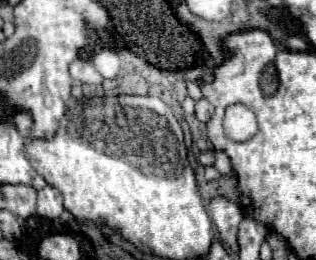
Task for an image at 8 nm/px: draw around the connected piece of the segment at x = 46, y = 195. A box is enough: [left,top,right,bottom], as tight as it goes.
[37,185,63,219]

